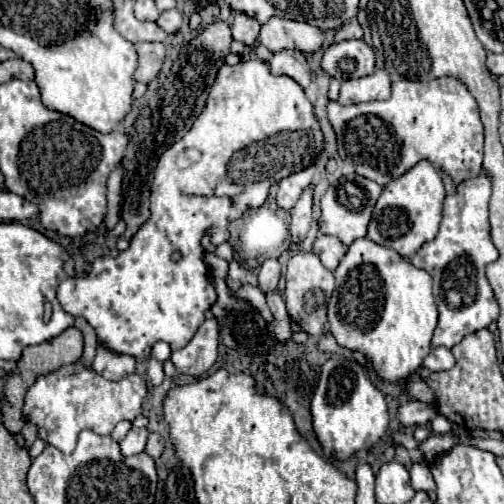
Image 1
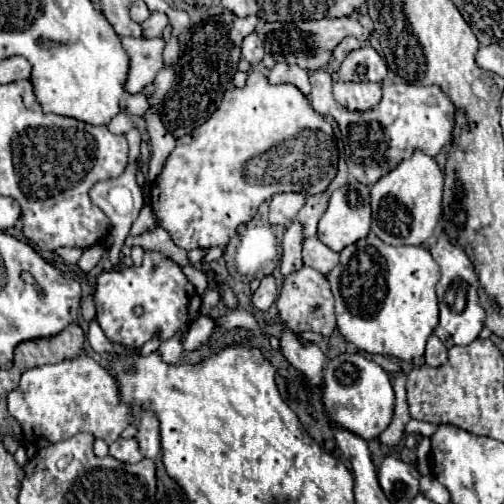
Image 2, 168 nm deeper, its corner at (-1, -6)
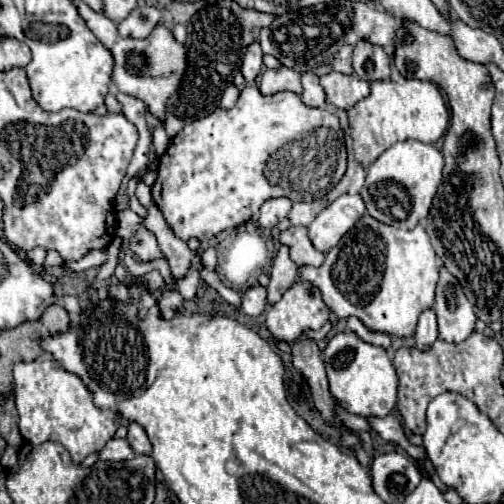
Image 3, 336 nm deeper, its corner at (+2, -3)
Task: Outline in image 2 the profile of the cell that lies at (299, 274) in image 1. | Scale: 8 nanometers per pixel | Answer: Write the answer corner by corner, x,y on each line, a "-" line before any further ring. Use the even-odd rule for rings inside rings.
301,267
293,275
289,275
283,281
283,287
275,305
281,321
297,335
301,335
303,331
317,331
323,337
329,337
335,331
335,311
333,311
333,295
331,295
329,283
325,275
321,275
313,267

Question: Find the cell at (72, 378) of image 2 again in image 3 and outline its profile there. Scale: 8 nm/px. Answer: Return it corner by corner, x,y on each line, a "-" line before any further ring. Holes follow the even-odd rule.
42,354
34,362
18,362
14,366
14,396
22,436
30,444
42,444
48,440
64,444
74,464
80,464
88,454
102,450
118,430
118,412
100,410
92,402
92,394
82,378
66,372
50,354

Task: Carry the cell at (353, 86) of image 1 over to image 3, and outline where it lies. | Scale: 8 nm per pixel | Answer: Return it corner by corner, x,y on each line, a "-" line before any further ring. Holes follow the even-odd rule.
330,72
320,78
320,84
326,92
326,100
334,104
336,108
348,108
354,106
356,102
364,100
370,94
370,82
358,78
358,76
348,76
340,72

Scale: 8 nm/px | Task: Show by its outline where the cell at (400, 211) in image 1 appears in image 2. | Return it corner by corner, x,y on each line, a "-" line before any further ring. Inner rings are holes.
415,151
371,187
371,231
389,245
423,245
433,235
441,217
441,195
443,171
433,157

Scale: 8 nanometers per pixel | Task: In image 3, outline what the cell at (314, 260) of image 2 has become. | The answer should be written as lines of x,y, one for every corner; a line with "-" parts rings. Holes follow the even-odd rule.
292,226
280,234
280,242
290,248
290,258
302,266
320,266
326,258
324,252
316,250
308,238
308,230
304,226

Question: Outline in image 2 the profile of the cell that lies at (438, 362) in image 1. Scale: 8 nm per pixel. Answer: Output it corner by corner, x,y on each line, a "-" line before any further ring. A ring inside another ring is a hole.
433,333
427,339
427,349
425,349
425,363
431,367
437,367
441,363
445,363
447,359
447,347
441,343
441,339
437,339
437,335

